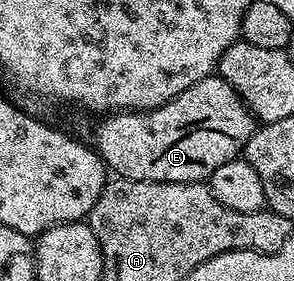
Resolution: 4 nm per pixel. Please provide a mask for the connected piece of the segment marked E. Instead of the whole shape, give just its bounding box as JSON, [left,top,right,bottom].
[94,76,257,182]

